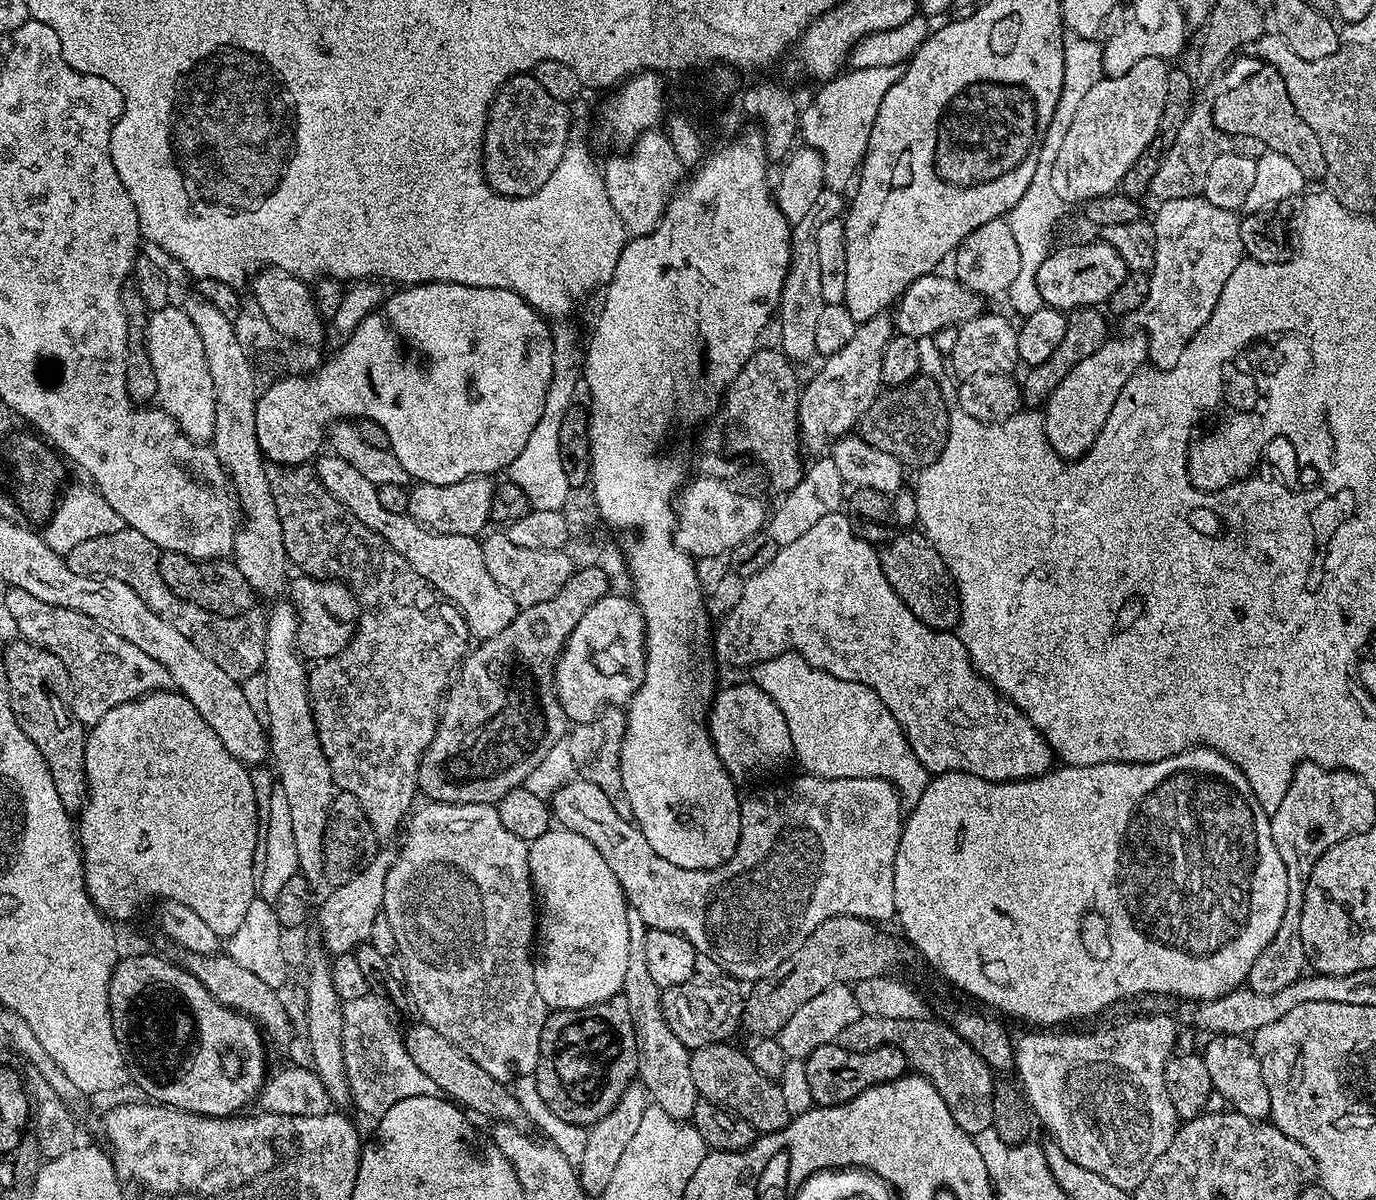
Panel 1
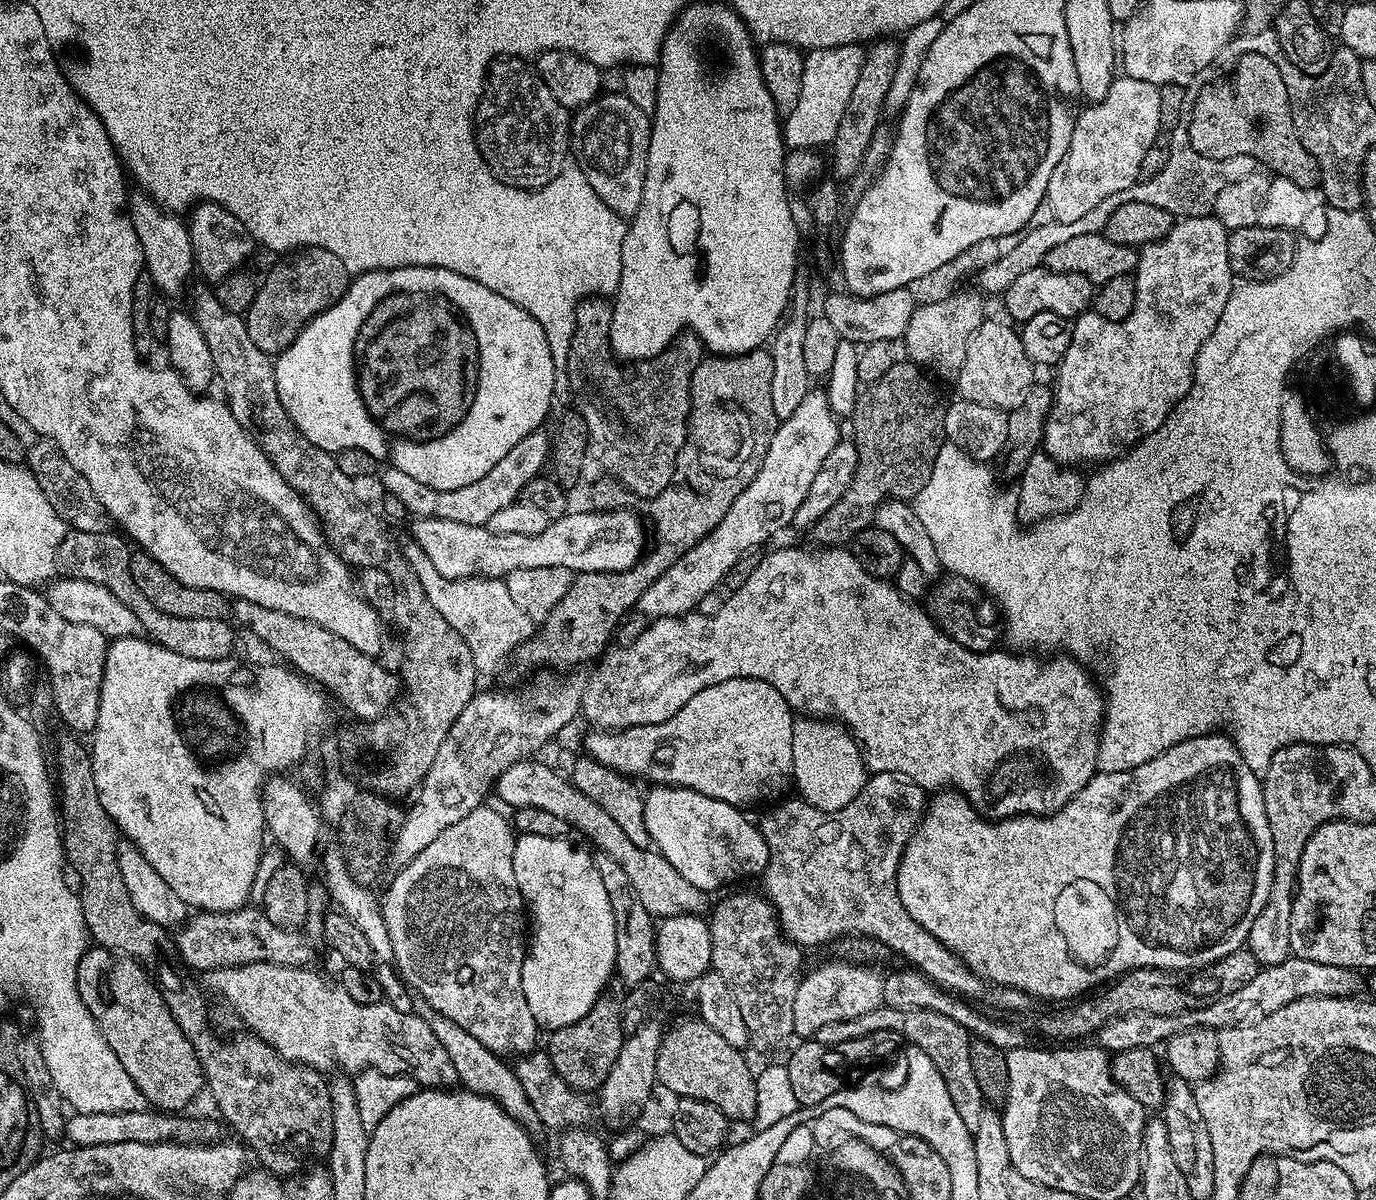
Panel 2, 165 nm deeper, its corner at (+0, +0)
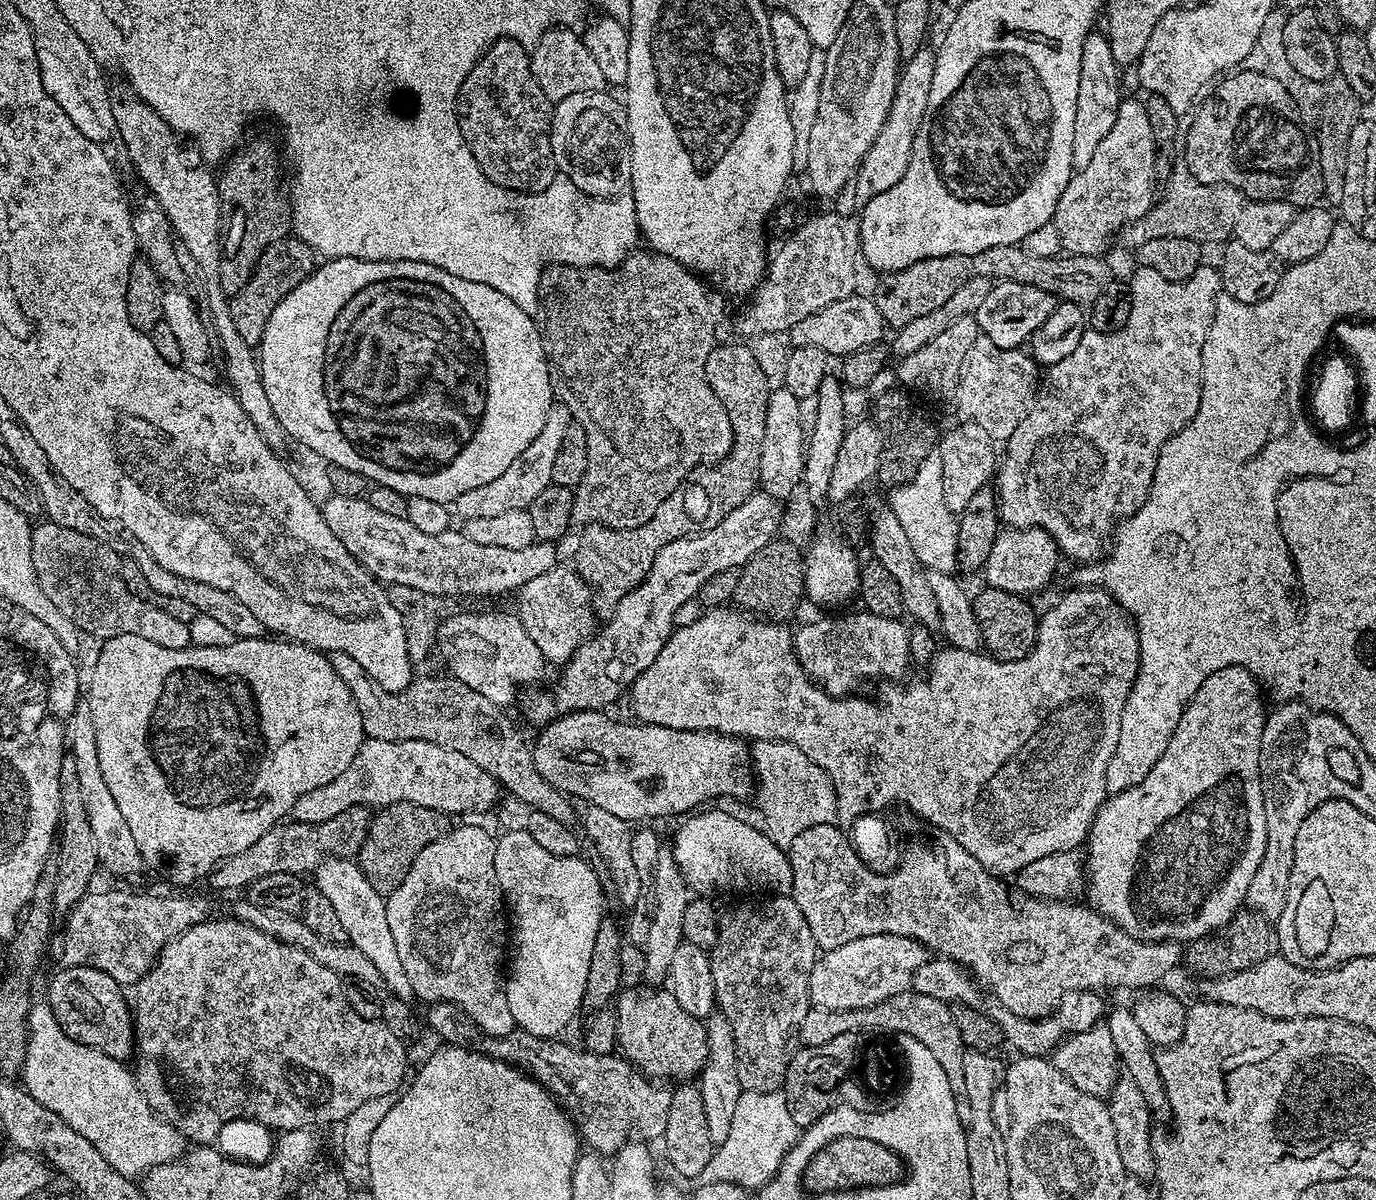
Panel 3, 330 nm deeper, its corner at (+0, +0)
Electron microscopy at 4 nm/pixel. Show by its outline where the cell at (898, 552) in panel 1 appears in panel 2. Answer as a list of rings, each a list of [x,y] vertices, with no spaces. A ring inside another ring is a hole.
[[[944,574],[927,589],[927,600],[928,617],[947,636],[954,638],[958,646],[966,646],[966,650],[971,652],[990,652],[997,647],[996,639],[999,641],[1002,636],[1002,628],[998,623],[998,609],[975,584],[961,576]]]

